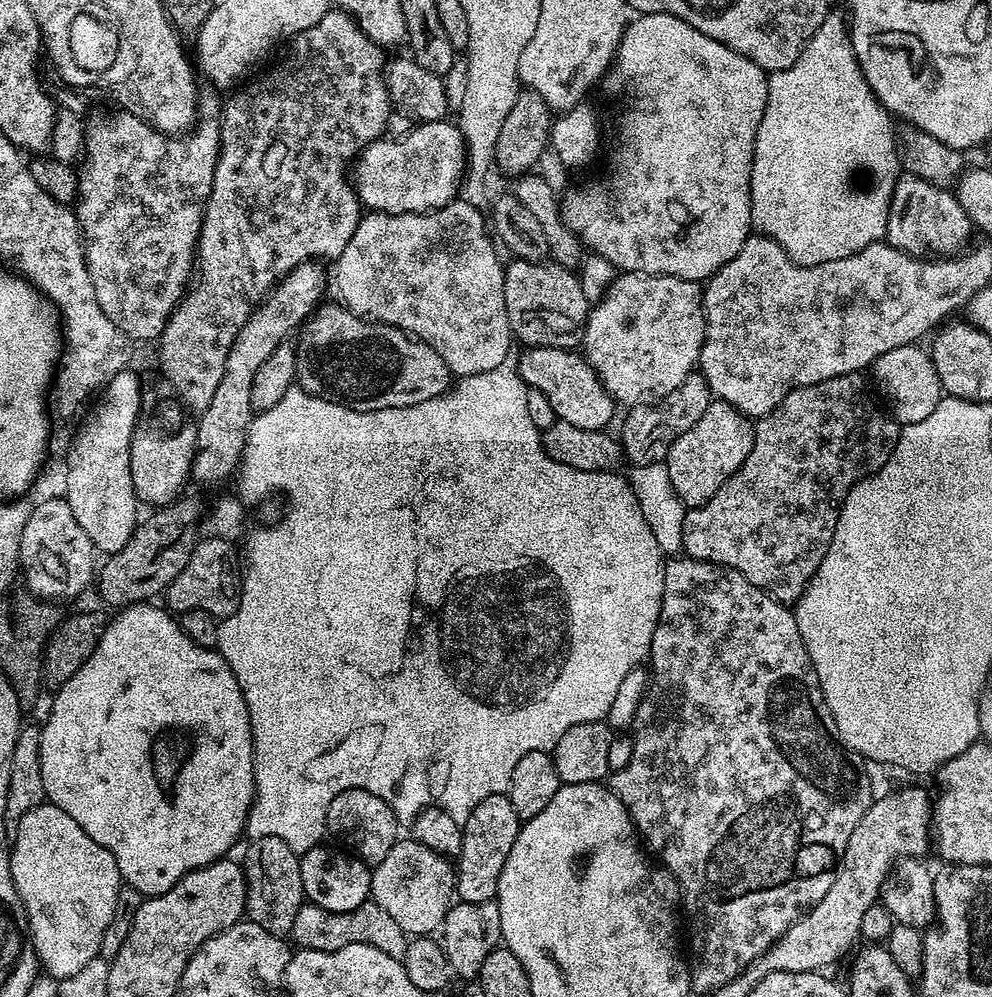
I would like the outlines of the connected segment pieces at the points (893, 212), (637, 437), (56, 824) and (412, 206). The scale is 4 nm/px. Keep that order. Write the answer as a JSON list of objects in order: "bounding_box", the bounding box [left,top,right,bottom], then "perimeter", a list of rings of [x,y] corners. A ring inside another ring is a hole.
[{"bounding_box":[884,175,974,258],"perimeter":[[[901,175],[894,186],[884,231],[886,242],[906,254],[921,258],[947,258],[969,247],[974,225],[958,198],[948,188],[939,188],[917,176]]]},{"bounding_box":[618,374,714,465],"perimeter":[[[693,374],[678,386],[678,390],[670,390],[670,394],[659,397],[655,402],[644,402],[633,407],[632,412],[624,420],[624,425],[618,431],[618,439],[622,445],[623,455],[629,465],[650,464],[667,461],[670,446],[698,418],[702,418],[702,413],[706,411],[706,406],[712,403],[714,397],[708,388],[704,377]]]},{"bounding_box":[10,802,122,981],"perimeter":[[[45,802],[18,822],[10,844],[10,870],[28,915],[28,934],[36,947],[36,959],[47,975],[55,976],[57,981],[70,978],[82,970],[86,962],[99,956],[102,934],[106,934],[110,918],[114,918],[114,906],[122,887],[120,871],[110,850],[98,846],[66,810]]]},{"bounding_box":[350,119,470,214],"perimeter":[[[447,119],[420,122],[397,140],[381,138],[363,148],[350,176],[361,205],[373,212],[410,214],[445,208],[457,199],[470,153],[459,127],[448,123]]]}]

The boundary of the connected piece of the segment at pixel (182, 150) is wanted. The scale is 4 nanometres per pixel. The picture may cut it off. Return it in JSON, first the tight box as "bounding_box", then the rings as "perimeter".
{"bounding_box":[74,91,222,342],"perimeter":[[[207,91],[199,93],[194,130],[179,138],[158,132],[146,121],[123,110],[117,111],[117,116],[104,116],[92,125],[89,123],[86,128],[82,163],[78,168],[79,197],[74,204],[76,221],[84,238],[84,257],[90,280],[94,282],[94,294],[98,294],[98,304],[106,310],[106,318],[133,342],[159,341],[169,316],[180,305],[189,287],[188,279],[194,276],[204,206],[220,157],[222,100],[216,97],[219,95],[215,91]]]}

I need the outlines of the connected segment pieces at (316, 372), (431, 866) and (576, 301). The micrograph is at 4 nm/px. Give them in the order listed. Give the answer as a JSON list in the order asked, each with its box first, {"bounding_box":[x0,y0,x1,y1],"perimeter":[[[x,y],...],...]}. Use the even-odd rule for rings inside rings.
[{"bounding_box":[296,303,454,412],"perimeter":[[[339,303],[327,304],[317,307],[299,333],[296,374],[307,392],[369,412],[414,406],[448,391],[454,377],[431,346],[400,328],[356,316]]]},{"bounding_box":[371,838,456,938],"perimeter":[[[400,838],[390,854],[372,868],[371,899],[382,906],[409,937],[415,938],[435,933],[443,925],[444,915],[454,903],[455,886],[456,873],[445,857],[414,839]]]},{"bounding_box":[504,259,590,349],"perimeter":[[[513,259],[511,263],[504,269],[504,297],[513,337],[534,348],[579,349],[590,319],[590,305],[582,294],[579,275],[555,262]]]}]

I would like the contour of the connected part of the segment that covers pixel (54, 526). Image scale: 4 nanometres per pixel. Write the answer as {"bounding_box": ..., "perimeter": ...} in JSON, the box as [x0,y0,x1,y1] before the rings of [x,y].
{"bounding_box":[20,498,98,602],"perimeter":[[[64,498],[44,500],[33,507],[20,543],[20,567],[22,580],[24,576],[28,583],[25,584],[27,591],[41,600],[53,602],[65,602],[82,595],[91,584],[93,587],[98,572],[98,560],[92,554],[92,542]]]}

